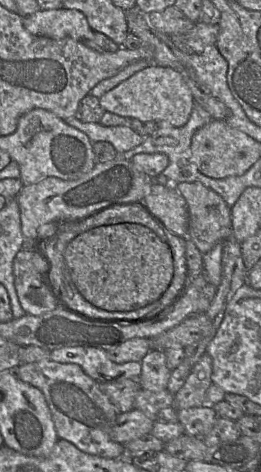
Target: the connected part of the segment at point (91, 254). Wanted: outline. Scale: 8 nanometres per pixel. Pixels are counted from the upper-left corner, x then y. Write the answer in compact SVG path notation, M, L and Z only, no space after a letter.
M137 223L99 226L79 234L66 246L64 260L80 294L110 312L133 311L154 303L167 290L174 273L169 245Z

